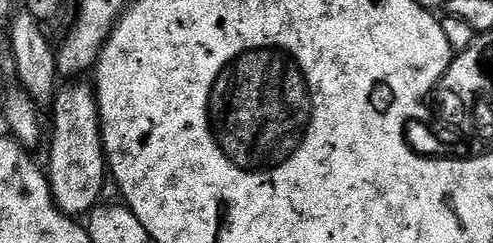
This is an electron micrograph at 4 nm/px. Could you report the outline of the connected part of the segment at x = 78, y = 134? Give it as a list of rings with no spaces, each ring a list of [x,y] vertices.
[[[70,82],[67,88],[59,87],[56,95],[53,97],[52,105],[54,104],[54,129],[49,129],[48,140],[50,136],[50,168],[48,167],[48,179],[50,181],[50,192],[54,195],[56,206],[67,216],[71,218],[82,218],[87,215],[101,201],[102,187],[105,186],[106,180],[108,184],[108,165],[106,163],[106,154],[102,150],[102,131],[100,129],[100,121],[98,118],[98,101],[94,99],[94,89],[89,83],[78,84],[82,82]]]

